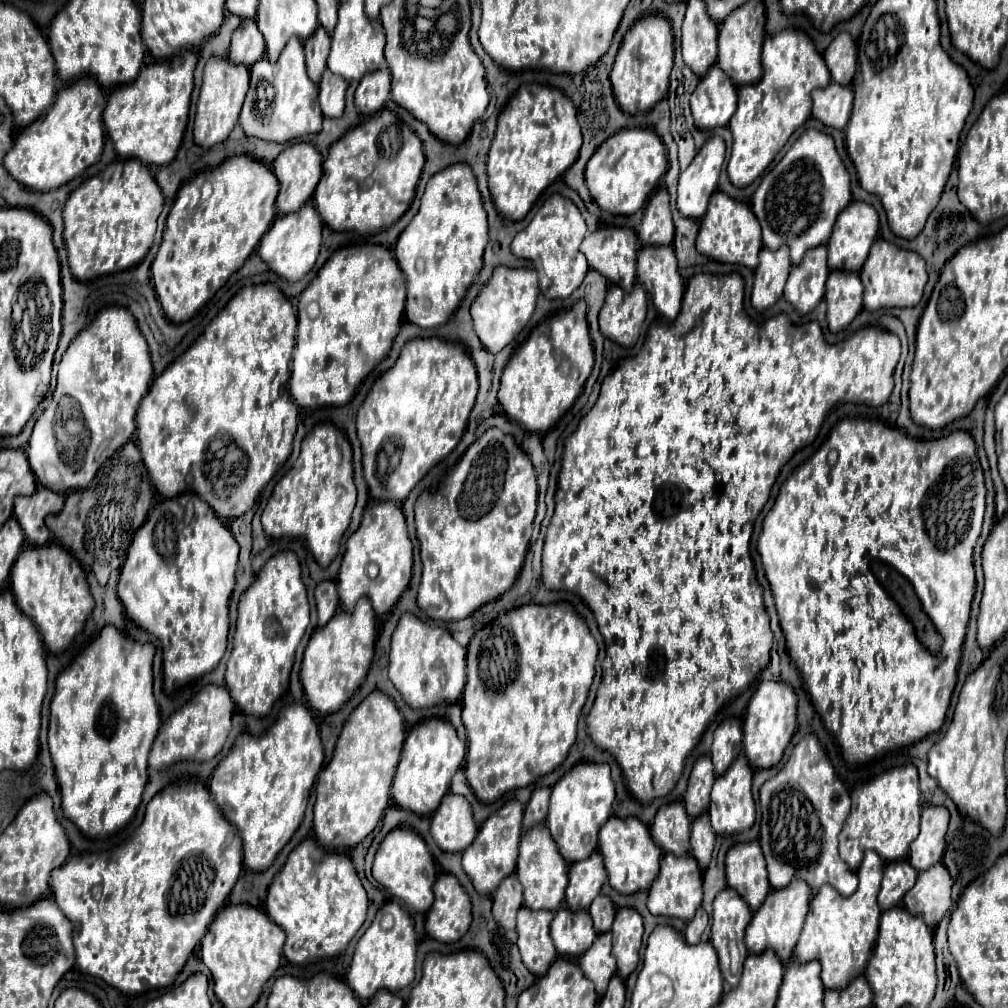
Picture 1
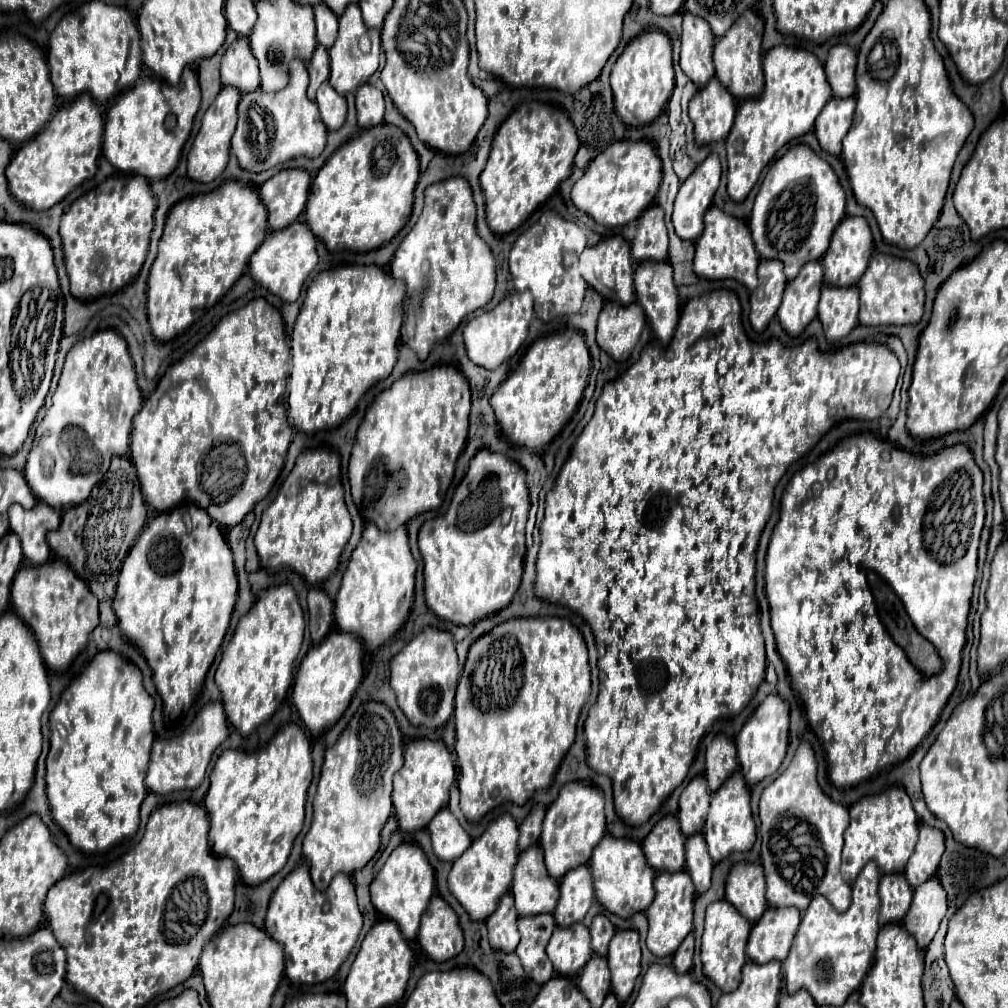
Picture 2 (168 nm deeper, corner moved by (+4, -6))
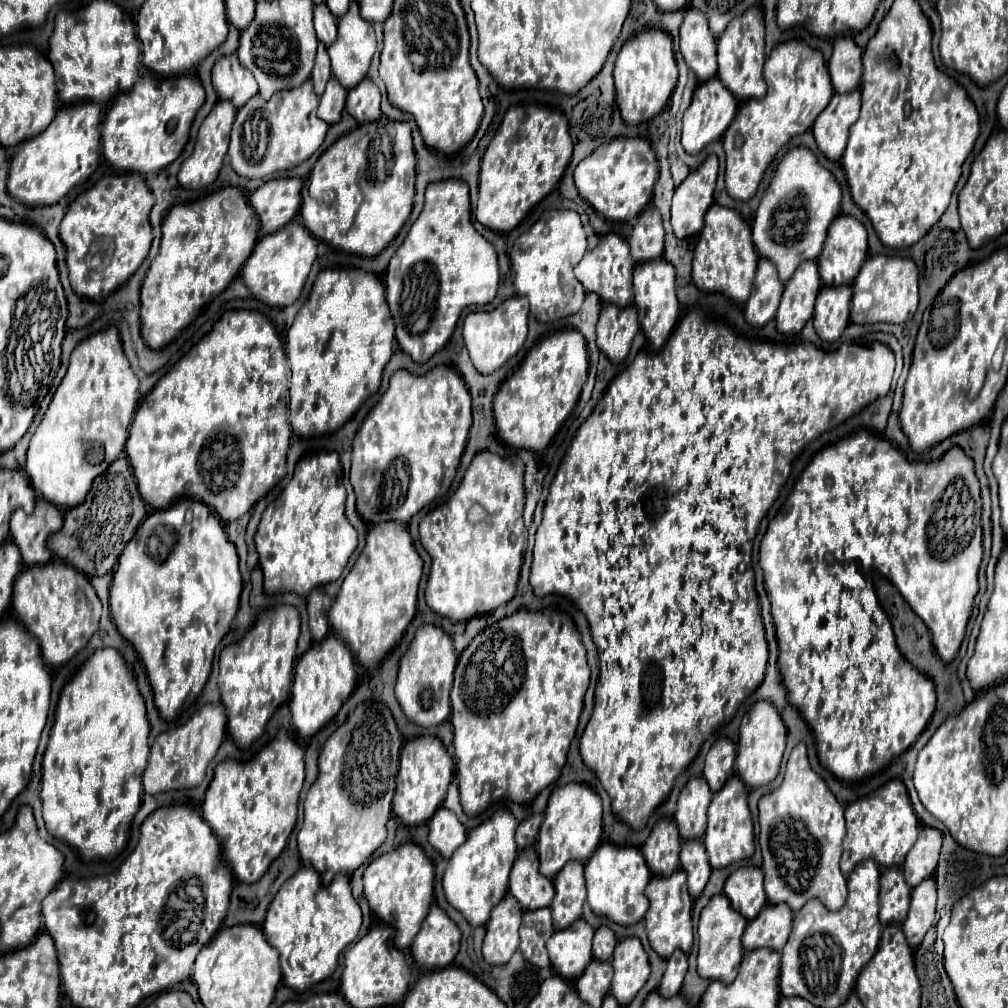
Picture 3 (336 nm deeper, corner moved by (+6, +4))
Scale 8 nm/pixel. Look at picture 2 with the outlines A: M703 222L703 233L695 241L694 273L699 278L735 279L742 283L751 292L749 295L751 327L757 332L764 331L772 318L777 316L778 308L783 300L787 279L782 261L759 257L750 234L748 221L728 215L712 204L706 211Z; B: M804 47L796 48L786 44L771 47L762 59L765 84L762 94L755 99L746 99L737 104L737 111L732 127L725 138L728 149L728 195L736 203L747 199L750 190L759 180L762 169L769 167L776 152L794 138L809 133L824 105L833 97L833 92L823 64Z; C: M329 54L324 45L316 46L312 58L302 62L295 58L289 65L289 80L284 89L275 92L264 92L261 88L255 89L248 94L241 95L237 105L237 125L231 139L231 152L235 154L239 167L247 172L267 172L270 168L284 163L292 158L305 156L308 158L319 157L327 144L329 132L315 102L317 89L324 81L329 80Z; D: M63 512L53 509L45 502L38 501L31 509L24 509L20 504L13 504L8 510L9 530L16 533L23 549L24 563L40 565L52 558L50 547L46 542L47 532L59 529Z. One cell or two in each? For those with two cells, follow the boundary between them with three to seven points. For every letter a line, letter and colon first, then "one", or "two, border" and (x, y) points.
A: two, border (761, 258), (756, 268), (758, 282), (751, 292)
B: one
C: two, border (305, 62), (308, 75), (306, 95), (314, 101)
D: one

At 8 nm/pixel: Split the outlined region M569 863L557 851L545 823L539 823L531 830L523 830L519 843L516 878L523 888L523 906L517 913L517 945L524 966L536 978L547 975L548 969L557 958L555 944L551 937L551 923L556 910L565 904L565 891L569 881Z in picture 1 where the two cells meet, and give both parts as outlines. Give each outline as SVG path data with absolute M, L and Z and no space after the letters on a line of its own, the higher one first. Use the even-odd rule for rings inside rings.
M539 823L531 830L523 830L519 843L519 854L516 878L523 888L523 906L532 910L548 910L556 912L565 904L565 891L569 881L569 863L565 862L557 851L552 836L549 835L545 823Z
M521 906L517 913L517 945L524 966L536 978L547 975L557 958L551 937L551 923L555 912L532 910Z

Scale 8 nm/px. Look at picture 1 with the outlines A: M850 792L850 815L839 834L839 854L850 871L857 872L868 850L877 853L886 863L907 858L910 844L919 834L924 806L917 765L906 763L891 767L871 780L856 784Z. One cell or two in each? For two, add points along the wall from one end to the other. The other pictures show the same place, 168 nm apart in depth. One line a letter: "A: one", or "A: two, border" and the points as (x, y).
A: one

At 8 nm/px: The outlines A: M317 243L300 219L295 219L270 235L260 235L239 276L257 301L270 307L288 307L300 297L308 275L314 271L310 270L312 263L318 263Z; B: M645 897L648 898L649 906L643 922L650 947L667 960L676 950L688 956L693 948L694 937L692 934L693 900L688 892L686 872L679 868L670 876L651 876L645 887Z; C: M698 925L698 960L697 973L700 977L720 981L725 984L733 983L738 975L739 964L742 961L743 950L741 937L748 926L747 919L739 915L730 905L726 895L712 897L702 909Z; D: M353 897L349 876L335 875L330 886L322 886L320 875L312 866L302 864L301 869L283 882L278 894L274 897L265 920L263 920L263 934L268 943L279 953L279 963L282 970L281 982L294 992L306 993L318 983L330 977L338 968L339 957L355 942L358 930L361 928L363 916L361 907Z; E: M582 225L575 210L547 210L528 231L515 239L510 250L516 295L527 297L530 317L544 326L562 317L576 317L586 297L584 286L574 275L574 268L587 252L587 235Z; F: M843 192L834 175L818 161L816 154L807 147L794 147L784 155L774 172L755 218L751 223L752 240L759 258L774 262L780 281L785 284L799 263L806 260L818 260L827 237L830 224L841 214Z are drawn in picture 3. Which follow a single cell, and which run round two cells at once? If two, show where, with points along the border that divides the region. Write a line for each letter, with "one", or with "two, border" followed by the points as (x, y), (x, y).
A: one
B: one
C: one
D: one
E: one
F: one

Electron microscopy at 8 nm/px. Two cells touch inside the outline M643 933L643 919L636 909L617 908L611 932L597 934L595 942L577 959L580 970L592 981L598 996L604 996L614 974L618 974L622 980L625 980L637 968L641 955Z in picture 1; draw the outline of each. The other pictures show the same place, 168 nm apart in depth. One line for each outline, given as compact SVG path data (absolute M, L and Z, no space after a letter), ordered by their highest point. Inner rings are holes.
M617 908L611 934L613 954L617 961L617 974L622 980L637 968L644 933L643 919L636 909Z
M611 932L597 934L595 942L577 961L580 970L595 986L598 996L604 996L610 979L617 974Z

